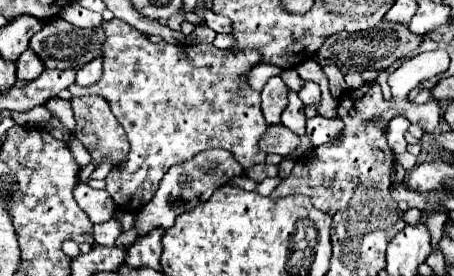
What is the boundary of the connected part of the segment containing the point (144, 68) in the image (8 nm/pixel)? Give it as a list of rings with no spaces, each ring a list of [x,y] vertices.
[[[114,18],[114,20],[110,20],[110,22],[104,22],[102,28],[104,28],[104,32],[106,32],[106,42],[104,42],[104,62],[102,62],[102,64],[104,64],[104,74],[102,74],[100,82],[94,84],[94,86],[88,86],[88,88],[82,88],[82,86],[78,86],[78,84],[72,84],[68,90],[70,90],[72,98],[84,96],[84,94],[102,96],[102,98],[110,104],[112,114],[118,118],[118,122],[122,124],[122,128],[124,128],[124,132],[126,132],[126,136],[128,136],[128,142],[130,142],[128,160],[126,160],[120,168],[114,168],[114,170],[106,176],[106,192],[112,196],[112,200],[116,202],[116,206],[118,206],[120,210],[138,212],[144,204],[148,204],[148,202],[152,200],[154,192],[158,190],[158,184],[160,184],[162,176],[164,176],[174,164],[180,164],[180,162],[184,162],[184,160],[188,160],[188,158],[192,158],[192,156],[196,156],[196,154],[202,152],[202,150],[208,150],[208,148],[224,148],[224,150],[232,152],[232,156],[242,164],[244,170],[266,160],[266,152],[262,152],[260,146],[258,146],[260,136],[266,132],[264,116],[262,116],[262,110],[260,110],[260,92],[252,90],[252,88],[248,86],[248,82],[244,80],[246,72],[250,72],[250,70],[262,60],[262,54],[260,54],[256,48],[242,48],[242,50],[236,50],[236,52],[234,52],[234,50],[218,50],[214,44],[180,44],[180,46],[172,46],[172,44],[168,44],[168,42],[152,44],[152,42],[148,42],[148,38],[146,38],[142,32],[138,32],[136,28],[132,28],[130,24],[126,24],[126,22],[118,20],[118,18]]]

